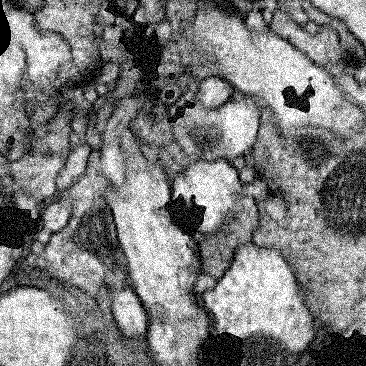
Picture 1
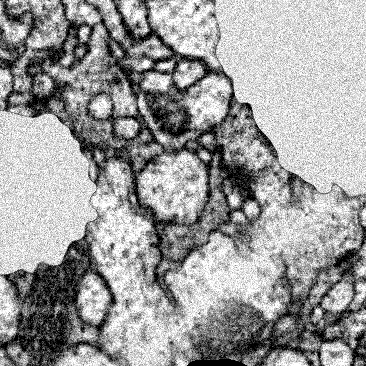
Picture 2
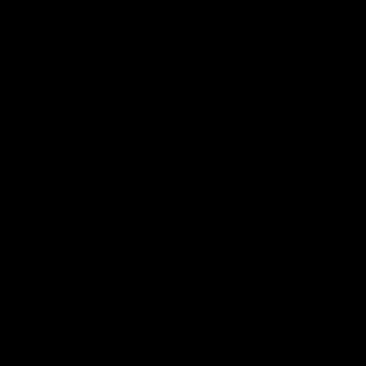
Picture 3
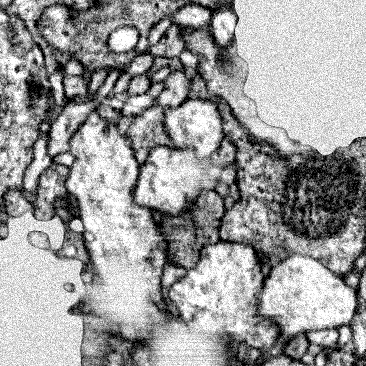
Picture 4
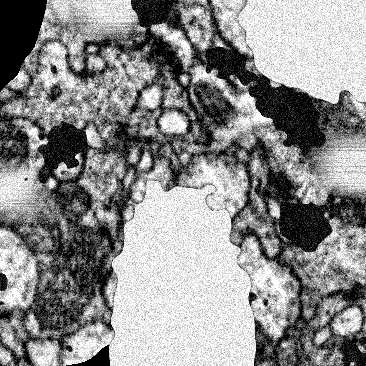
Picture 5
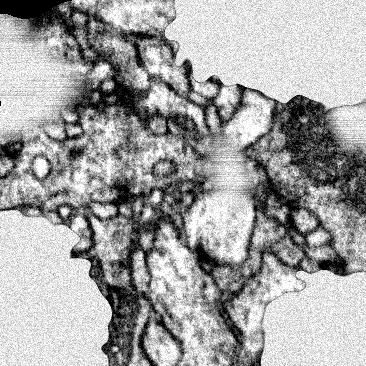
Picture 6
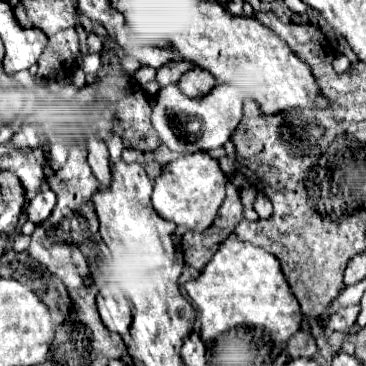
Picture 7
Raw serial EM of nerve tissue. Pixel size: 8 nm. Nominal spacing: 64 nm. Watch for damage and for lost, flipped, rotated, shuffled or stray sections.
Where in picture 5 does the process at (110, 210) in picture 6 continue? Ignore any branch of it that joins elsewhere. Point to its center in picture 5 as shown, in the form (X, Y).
(91, 136)

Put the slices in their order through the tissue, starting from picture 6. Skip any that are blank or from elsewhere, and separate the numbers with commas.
6, 5, 2, 7, 1, 4

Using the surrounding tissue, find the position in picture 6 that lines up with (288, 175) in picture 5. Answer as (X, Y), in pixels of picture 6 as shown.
(288, 187)

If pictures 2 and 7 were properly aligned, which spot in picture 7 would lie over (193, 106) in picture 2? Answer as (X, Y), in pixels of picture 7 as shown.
(207, 113)

